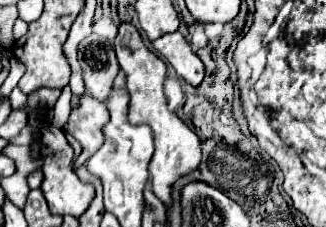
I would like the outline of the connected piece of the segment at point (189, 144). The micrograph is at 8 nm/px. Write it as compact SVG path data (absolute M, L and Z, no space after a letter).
M131 23L119 25L119 33L115 37L115 53L117 53L121 69L125 71L127 91L131 95L129 121L147 123L153 129L155 155L153 155L153 161L149 165L151 189L163 201L165 211L169 211L171 209L171 189L173 189L175 181L181 179L183 175L189 175L189 173L199 169L199 163L201 163L199 137L195 135L195 131L185 121L181 121L173 111L169 111L167 99L163 93L163 81L165 81L167 67L155 53L151 53L145 47L139 31Z

